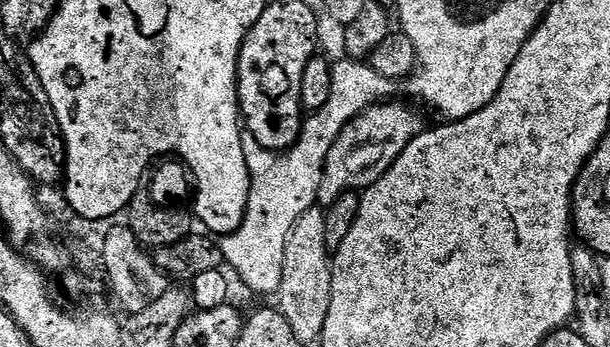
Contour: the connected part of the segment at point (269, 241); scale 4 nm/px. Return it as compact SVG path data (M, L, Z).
M334 73L331 77L331 99L323 109L312 112L304 120L301 138L287 151L268 151L255 141L252 133L242 130L241 144L251 181L249 204L243 225L239 225L233 234L224 236L220 247L224 262L229 267L233 266L232 274L237 274L255 294L273 297L283 285L283 253L295 221L299 221L299 217L317 203L329 147L358 114L373 104L388 100L393 87L394 84L382 75L366 73L361 83L341 83L341 75Z

